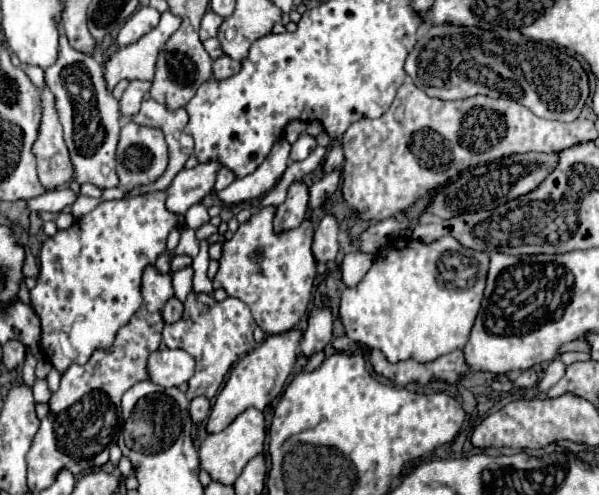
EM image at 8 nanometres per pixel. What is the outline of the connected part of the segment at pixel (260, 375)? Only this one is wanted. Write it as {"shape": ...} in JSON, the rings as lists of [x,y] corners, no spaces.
{"shape":[[[285,331],[279,335],[267,335],[263,343],[259,343],[253,351],[249,351],[231,371],[225,387],[215,399],[215,405],[207,417],[205,429],[207,433],[219,433],[223,431],[239,413],[243,413],[249,407],[255,409],[265,409],[281,391],[285,385],[285,379],[289,377],[295,357],[297,357],[297,347],[299,347],[299,331]]]}

